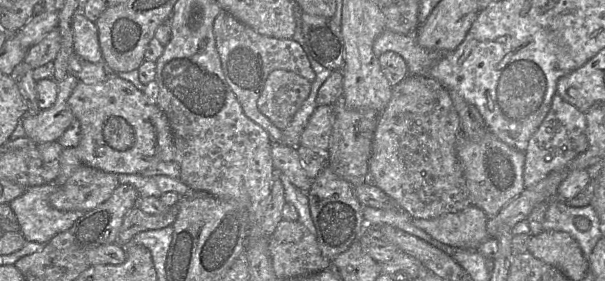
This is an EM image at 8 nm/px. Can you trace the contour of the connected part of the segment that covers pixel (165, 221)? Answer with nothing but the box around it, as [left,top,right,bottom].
[116,204,177,246]

